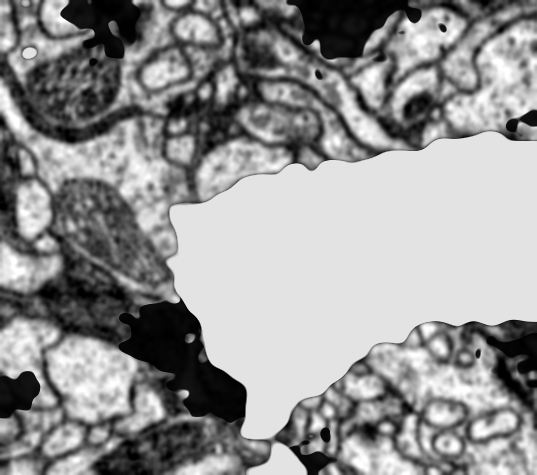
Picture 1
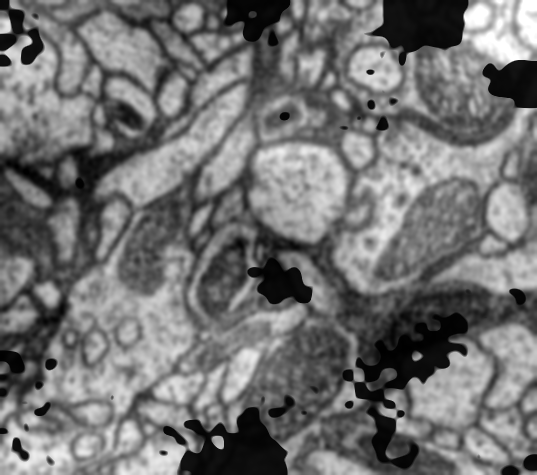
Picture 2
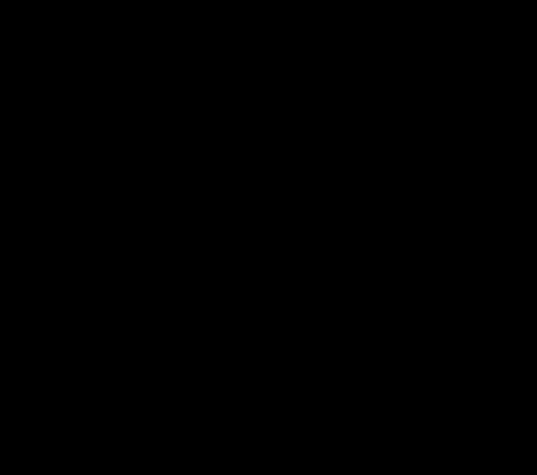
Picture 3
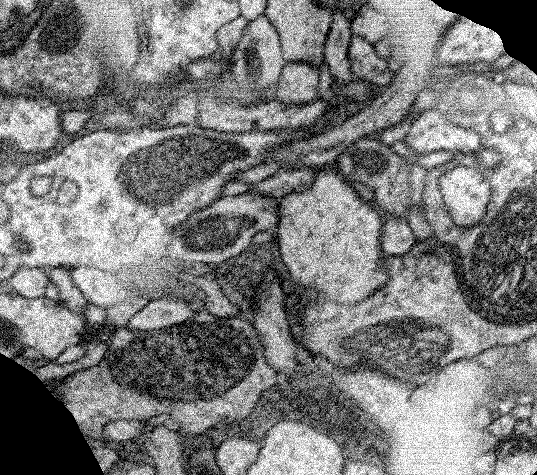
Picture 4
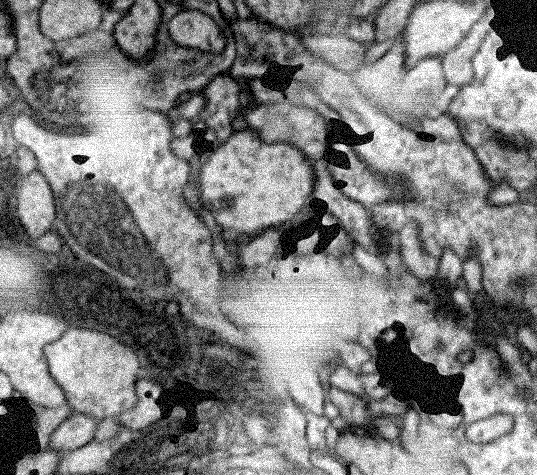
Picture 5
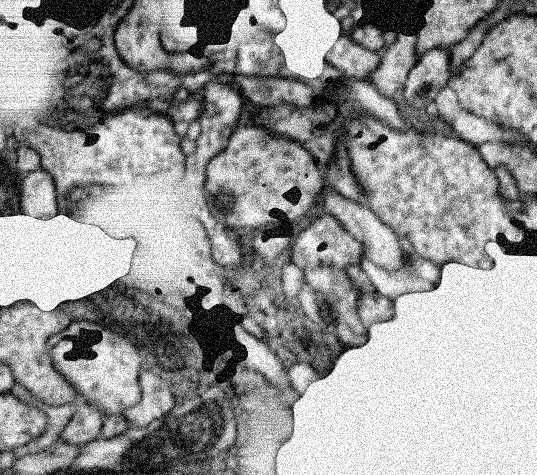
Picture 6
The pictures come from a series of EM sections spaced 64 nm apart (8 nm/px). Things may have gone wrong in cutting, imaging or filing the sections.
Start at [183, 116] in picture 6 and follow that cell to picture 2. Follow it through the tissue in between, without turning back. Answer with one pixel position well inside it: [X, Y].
[330, 79]

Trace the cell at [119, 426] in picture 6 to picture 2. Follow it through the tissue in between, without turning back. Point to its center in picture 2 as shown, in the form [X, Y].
[445, 439]

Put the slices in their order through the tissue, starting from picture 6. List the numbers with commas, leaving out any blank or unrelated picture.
6, 5, 1, 2, 4

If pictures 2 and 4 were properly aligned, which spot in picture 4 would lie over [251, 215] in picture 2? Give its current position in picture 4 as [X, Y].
[272, 209]

